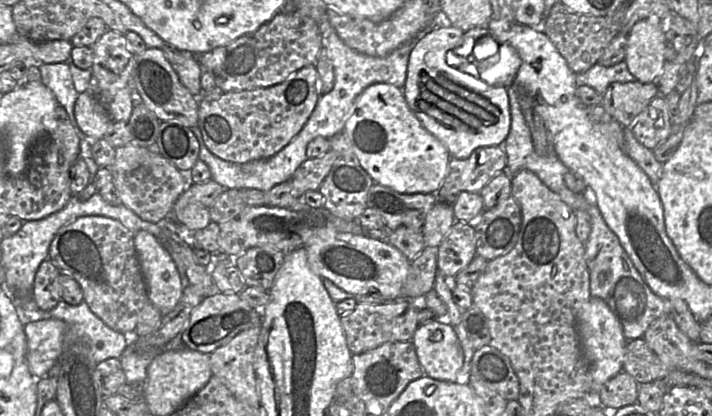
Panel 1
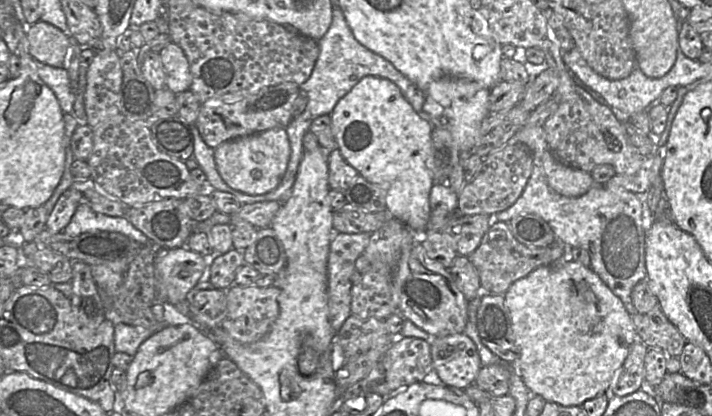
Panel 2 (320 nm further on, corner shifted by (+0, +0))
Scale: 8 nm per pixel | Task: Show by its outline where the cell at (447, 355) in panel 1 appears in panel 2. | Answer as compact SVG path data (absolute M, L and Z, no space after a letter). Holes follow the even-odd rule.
M461 333L435 337L430 346L438 382L456 390L475 384L482 364L476 345L468 336Z

